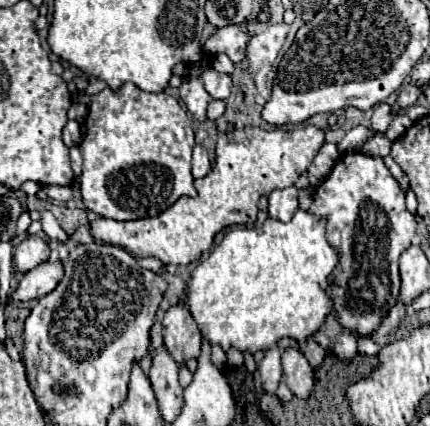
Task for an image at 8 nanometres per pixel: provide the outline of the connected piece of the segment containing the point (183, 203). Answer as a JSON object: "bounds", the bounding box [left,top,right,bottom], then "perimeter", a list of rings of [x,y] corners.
{"bounds":[92,124,324,264],"perimeter":[[[298,124],[294,128],[272,128],[264,130],[260,126],[248,126],[232,132],[222,132],[218,136],[216,144],[216,164],[212,172],[196,180],[198,198],[186,198],[182,196],[176,204],[172,204],[166,212],[162,212],[156,218],[142,218],[142,220],[128,220],[128,222],[116,222],[108,218],[100,218],[92,222],[92,236],[96,240],[112,242],[116,246],[126,248],[128,252],[136,256],[156,256],[164,264],[190,264],[192,260],[200,258],[204,250],[208,250],[214,242],[214,236],[224,230],[226,226],[234,224],[254,224],[258,214],[258,198],[268,196],[276,188],[288,188],[292,186],[300,174],[304,174],[314,160],[316,152],[324,144],[324,130],[310,126],[310,124]]]}

